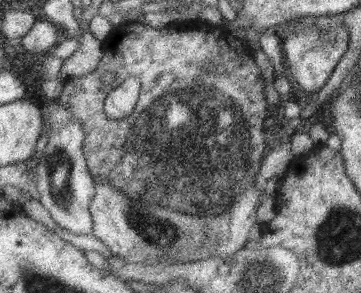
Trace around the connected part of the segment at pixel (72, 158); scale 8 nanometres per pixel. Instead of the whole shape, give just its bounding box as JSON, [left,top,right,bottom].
[32,101,95,233]

